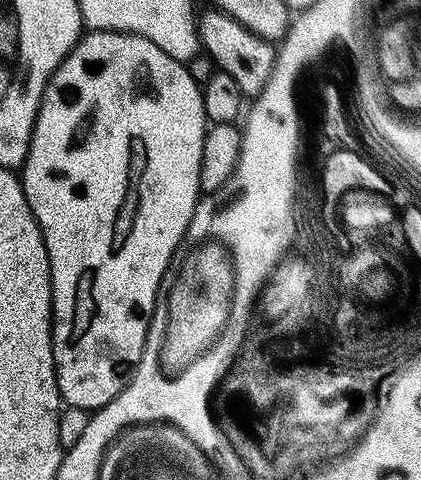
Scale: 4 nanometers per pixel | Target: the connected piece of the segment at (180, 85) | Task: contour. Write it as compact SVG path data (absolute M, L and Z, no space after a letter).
M91 31L84 34L74 49L63 58L59 68L51 74L51 80L43 91L43 99L39 102L27 160L21 168L21 182L25 201L29 201L29 209L41 229L41 237L49 253L51 344L57 385L66 406L80 407L90 413L98 407L109 405L109 401L113 401L113 397L117 397L117 393L121 393L127 386L135 368L145 358L146 351L143 350L147 347L147 330L151 327L151 314L155 311L155 294L163 283L163 274L166 273L179 242L184 242L187 226L201 198L201 149L208 126L201 85L190 75L188 64L177 62L169 57L169 53L165 53L165 49L153 45L153 41L140 35L126 35L123 31Z

